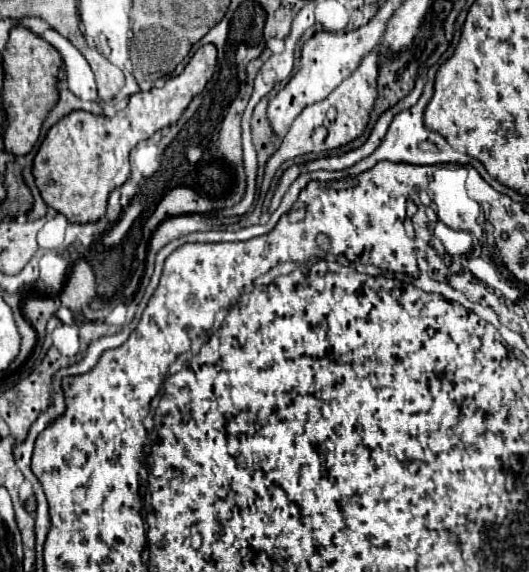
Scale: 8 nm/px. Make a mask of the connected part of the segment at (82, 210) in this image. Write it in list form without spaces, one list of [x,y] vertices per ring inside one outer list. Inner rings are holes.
[[[212,44],[200,46],[182,74],[170,78],[162,88],[136,92],[130,96],[128,106],[116,116],[108,118],[76,110],[56,122],[40,144],[32,168],[44,202],[56,212],[64,214],[70,222],[86,224],[102,218],[106,212],[108,194],[130,178],[130,150],[138,142],[148,140],[154,132],[162,130],[166,124],[174,124],[188,108],[192,98],[204,90],[206,82],[214,74],[214,66],[216,48]]]

